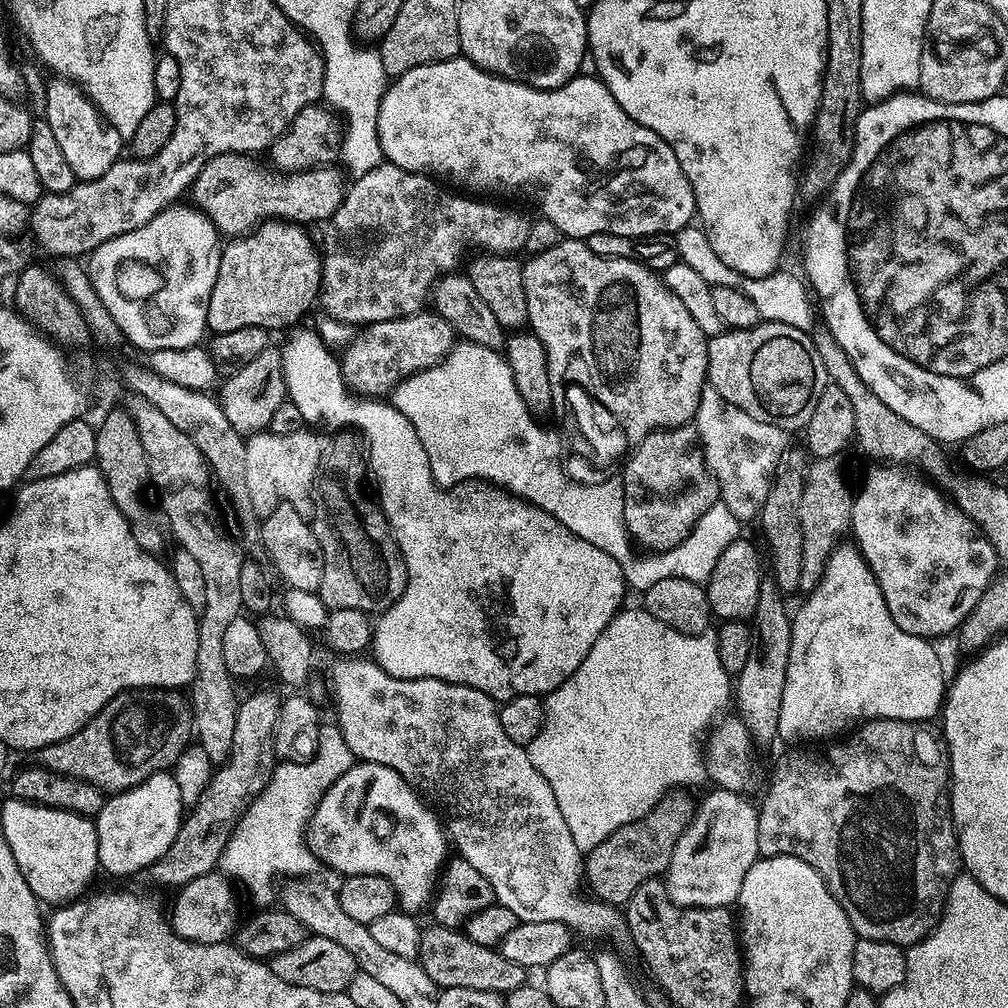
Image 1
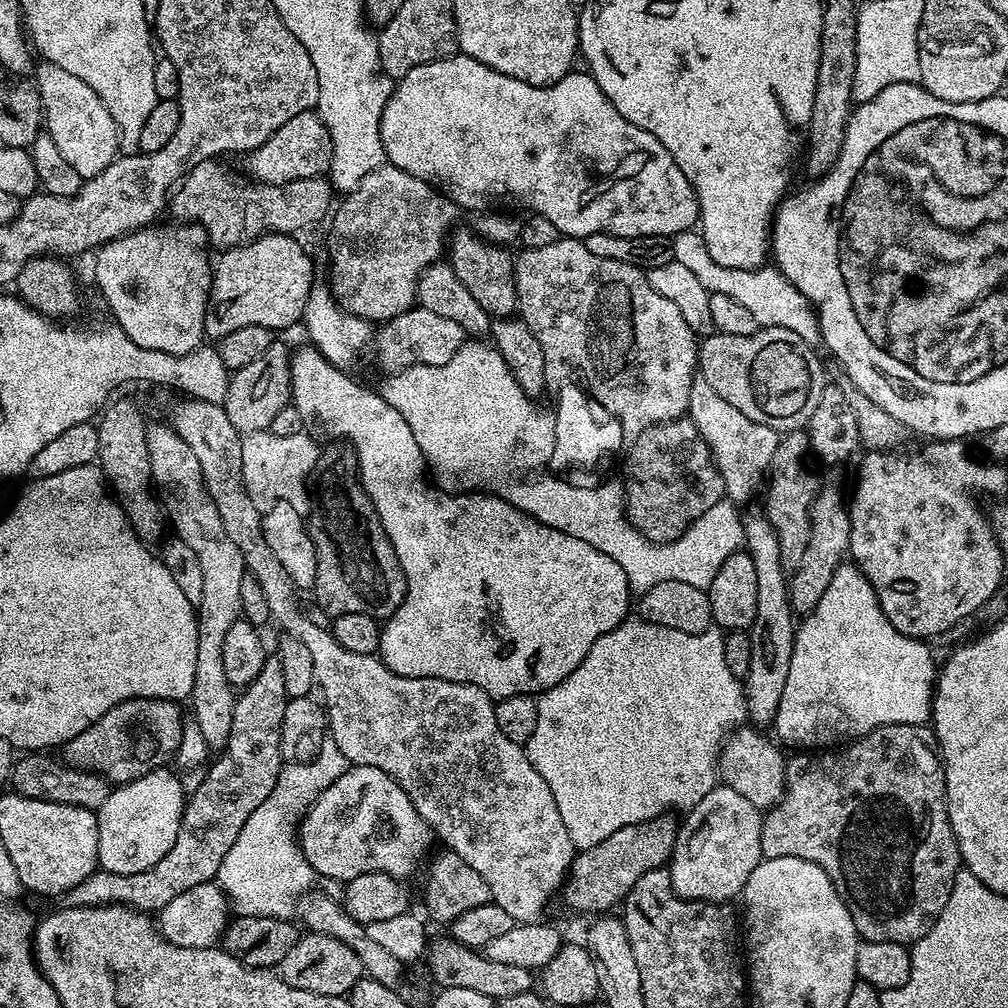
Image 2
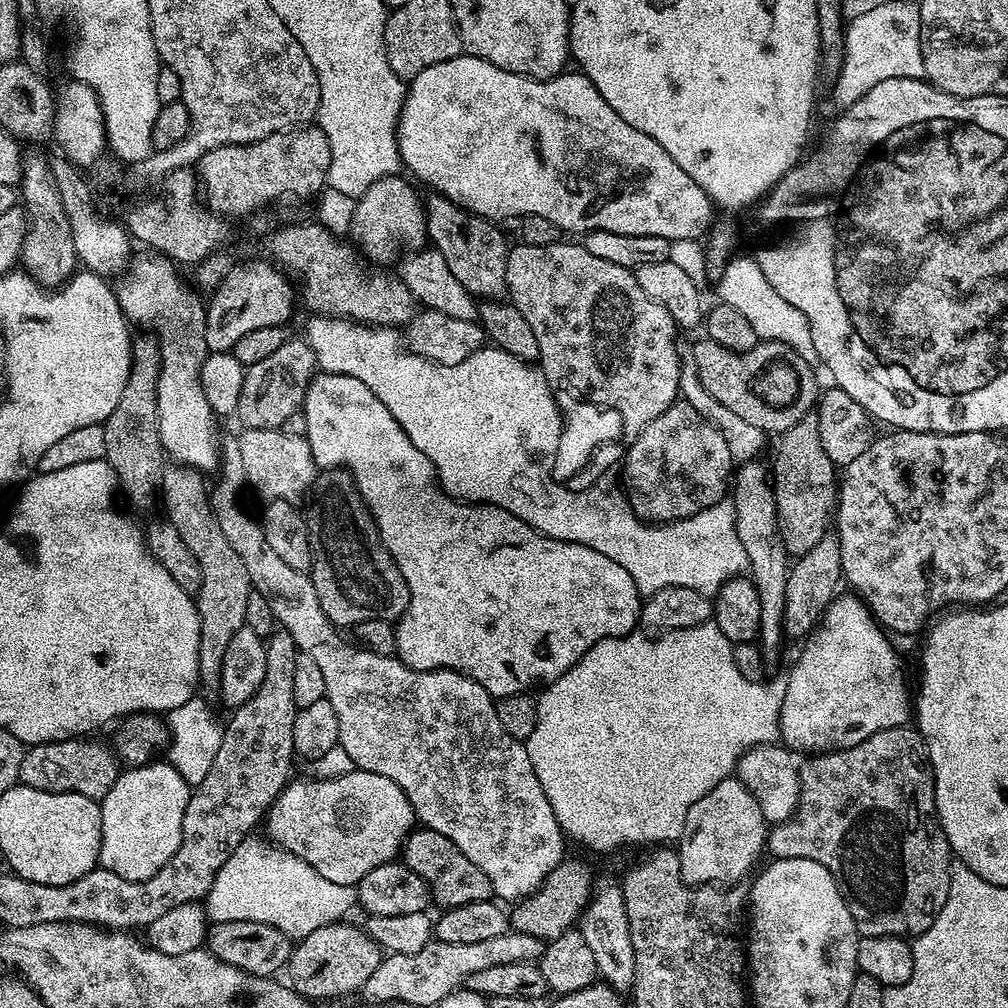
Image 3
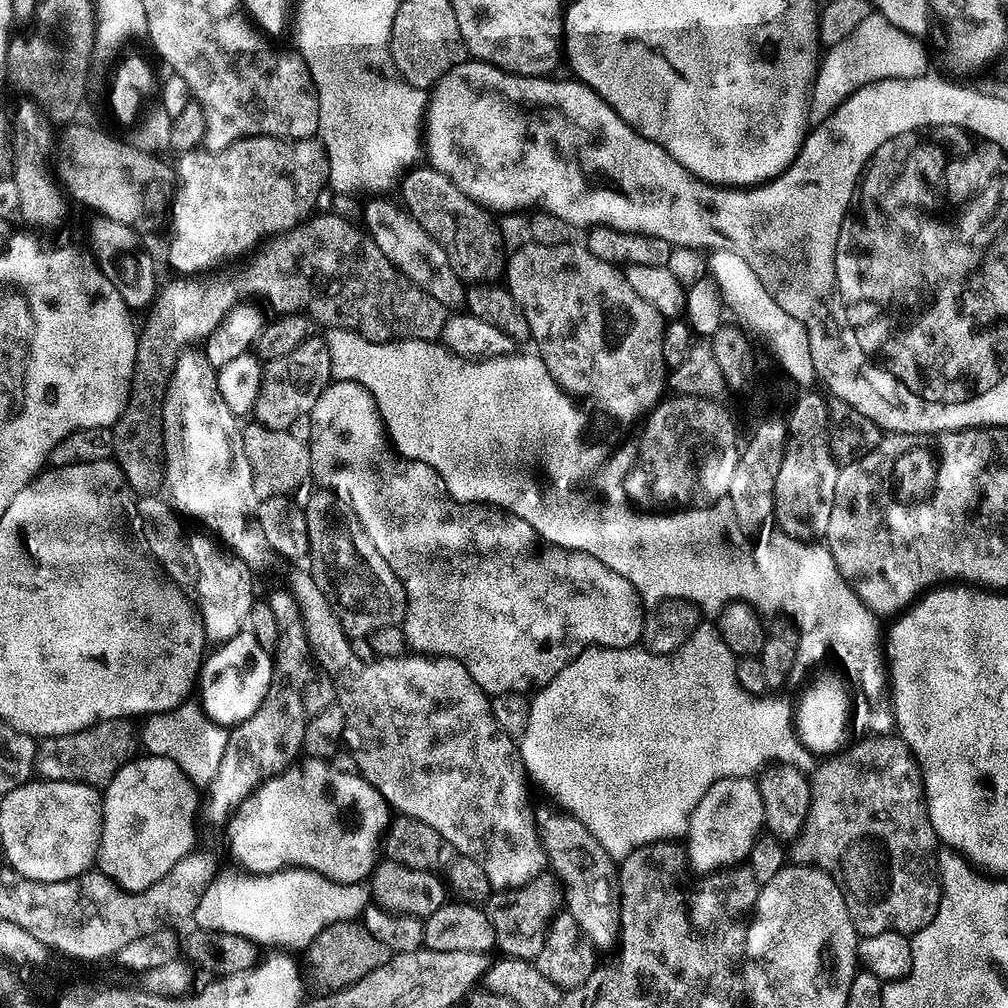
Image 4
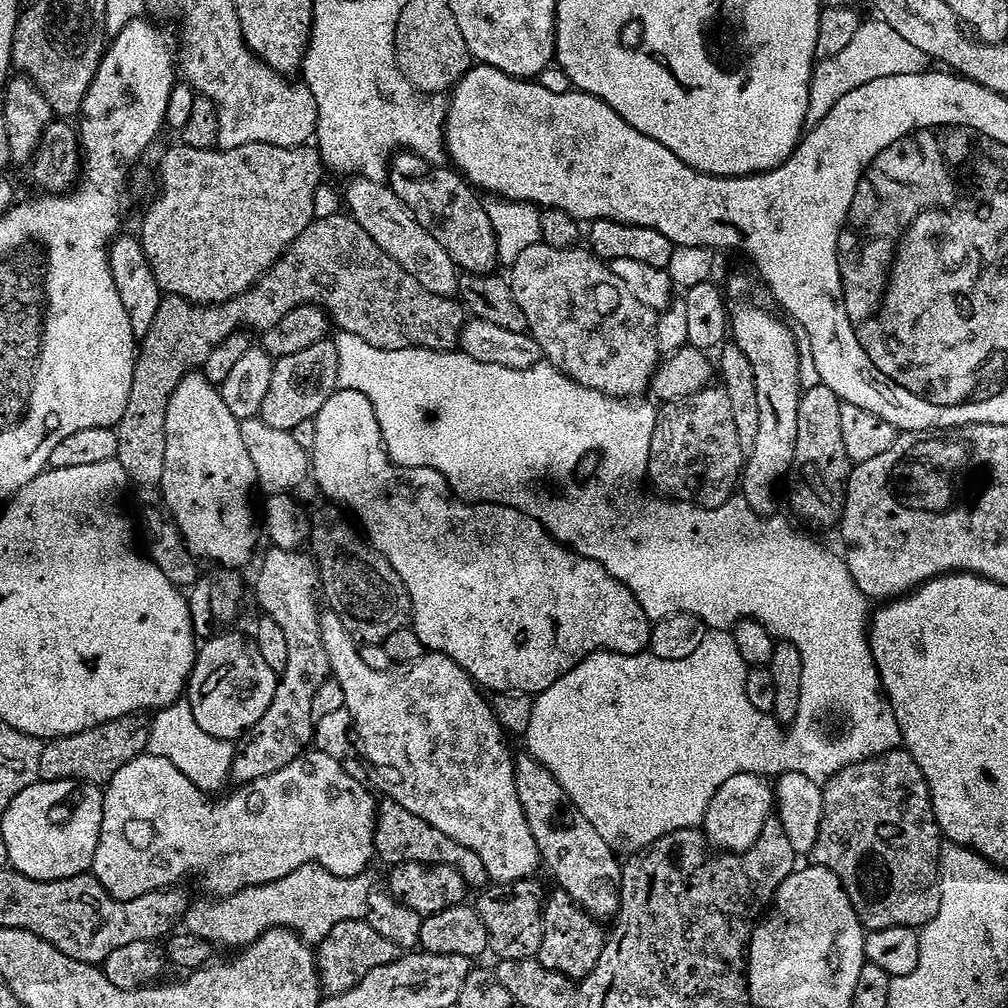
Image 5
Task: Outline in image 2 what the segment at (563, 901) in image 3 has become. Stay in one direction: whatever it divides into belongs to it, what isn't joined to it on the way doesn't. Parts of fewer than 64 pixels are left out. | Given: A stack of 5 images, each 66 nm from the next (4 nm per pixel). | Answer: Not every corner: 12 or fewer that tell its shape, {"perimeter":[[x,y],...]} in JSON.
{"perimeter":[[651,821],[579,849],[562,885],[576,912],[623,905],[654,866]]}

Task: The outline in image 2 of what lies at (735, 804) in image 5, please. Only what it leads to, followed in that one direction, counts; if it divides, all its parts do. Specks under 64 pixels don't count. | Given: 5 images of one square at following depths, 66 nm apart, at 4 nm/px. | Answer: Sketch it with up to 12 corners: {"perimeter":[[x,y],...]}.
{"perimeter":[[717,786],[667,865],[683,900],[728,902],[761,862],[761,809]]}

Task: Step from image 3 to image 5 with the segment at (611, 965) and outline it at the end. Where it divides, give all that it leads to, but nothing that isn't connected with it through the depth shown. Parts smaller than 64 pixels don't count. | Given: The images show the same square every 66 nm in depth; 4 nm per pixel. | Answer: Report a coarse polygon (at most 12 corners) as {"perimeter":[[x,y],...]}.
{"perimeter":[[533,756],[514,763],[543,867],[600,922],[620,910],[617,853]]}

